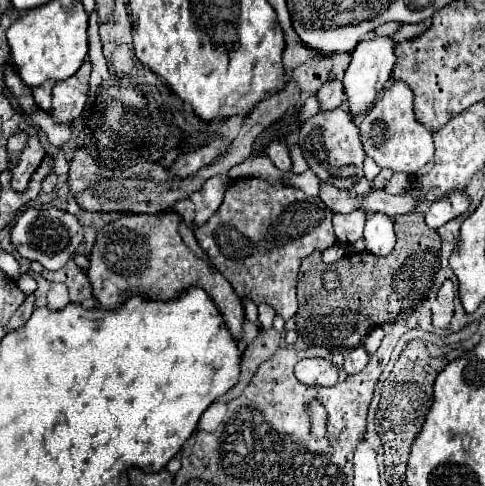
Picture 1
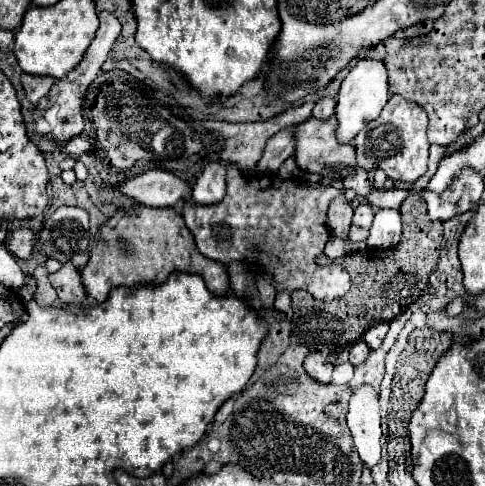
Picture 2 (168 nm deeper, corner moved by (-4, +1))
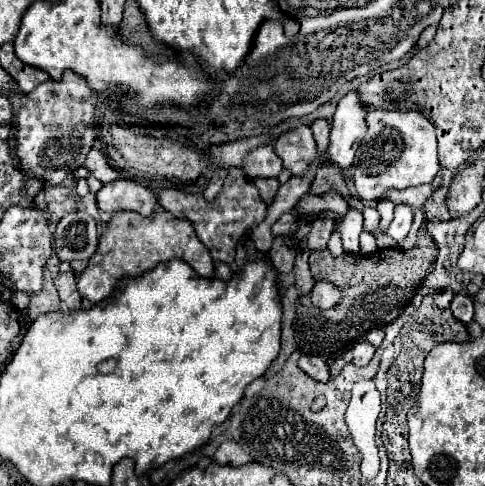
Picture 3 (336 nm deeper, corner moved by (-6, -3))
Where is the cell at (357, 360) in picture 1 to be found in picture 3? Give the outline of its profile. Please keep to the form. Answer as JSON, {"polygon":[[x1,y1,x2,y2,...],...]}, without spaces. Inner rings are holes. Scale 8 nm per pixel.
{"polygon":[[367,340,357,342,357,344,353,346,353,364,365,366,365,364,369,364,369,360,373,358,373,354,375,354,375,346,371,346]]}

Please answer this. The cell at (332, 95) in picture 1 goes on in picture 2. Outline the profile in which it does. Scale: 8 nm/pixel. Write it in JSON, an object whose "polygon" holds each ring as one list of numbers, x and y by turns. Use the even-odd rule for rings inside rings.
{"polygon":[[325,96,325,98,321,98,321,100,317,100,317,104,315,104,315,108,313,108,313,116,315,118,319,118,319,120,323,120,323,118,331,118,333,114,335,114,335,98,331,98,331,96]]}

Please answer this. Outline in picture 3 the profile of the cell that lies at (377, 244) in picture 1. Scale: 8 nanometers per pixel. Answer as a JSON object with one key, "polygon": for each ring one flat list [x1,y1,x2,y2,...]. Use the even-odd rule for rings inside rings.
{"polygon":[[397,204,395,206,395,218,393,218,387,234,391,238,395,238,397,242,401,242,407,236,409,228,411,228,411,222,413,222,413,210,411,210,411,206]]}

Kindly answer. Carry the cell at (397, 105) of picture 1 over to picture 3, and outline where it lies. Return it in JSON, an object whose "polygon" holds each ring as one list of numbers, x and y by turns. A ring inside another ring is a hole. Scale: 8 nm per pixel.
{"polygon":[[377,108,367,110,367,134,353,162,353,182,361,200,381,200,389,190,405,190,433,182,439,168,435,128,423,114]]}

